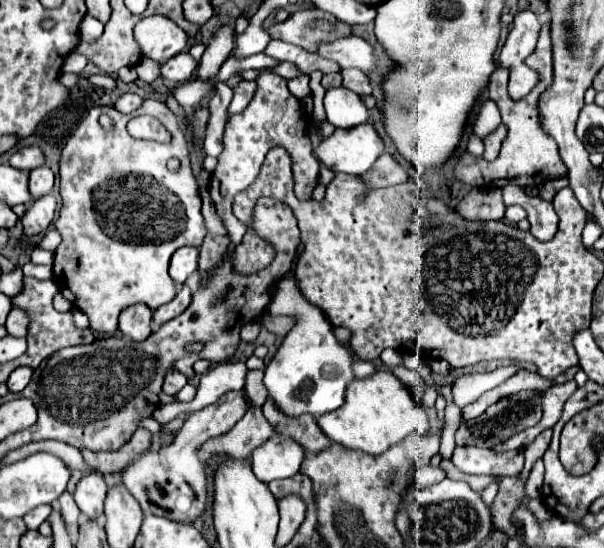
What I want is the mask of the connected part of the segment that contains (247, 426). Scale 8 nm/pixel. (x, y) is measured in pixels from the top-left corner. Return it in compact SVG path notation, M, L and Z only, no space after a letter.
M252 406L228 434L204 442L198 448L198 458L200 462L206 462L210 456L218 456L222 452L236 458L248 458L250 452L264 440L268 440L268 436L272 434L274 428L268 424L262 410Z

